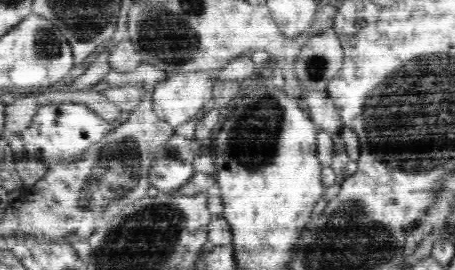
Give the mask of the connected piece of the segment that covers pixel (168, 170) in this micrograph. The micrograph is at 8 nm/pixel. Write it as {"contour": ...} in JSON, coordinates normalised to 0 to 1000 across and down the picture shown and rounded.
{"contour":[[[360,567],[334,607],[327,670],[336,696],[345,696],[349,707],[380,711],[404,696],[429,637],[422,604]]]}

